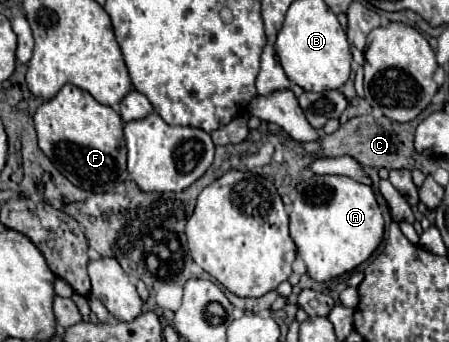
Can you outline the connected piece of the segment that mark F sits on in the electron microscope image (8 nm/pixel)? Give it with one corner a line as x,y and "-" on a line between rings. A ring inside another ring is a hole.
65,85
53,99
45,101
35,111
33,121
41,151
73,185
93,193
107,193
129,179
123,119
111,107
95,101
87,91

